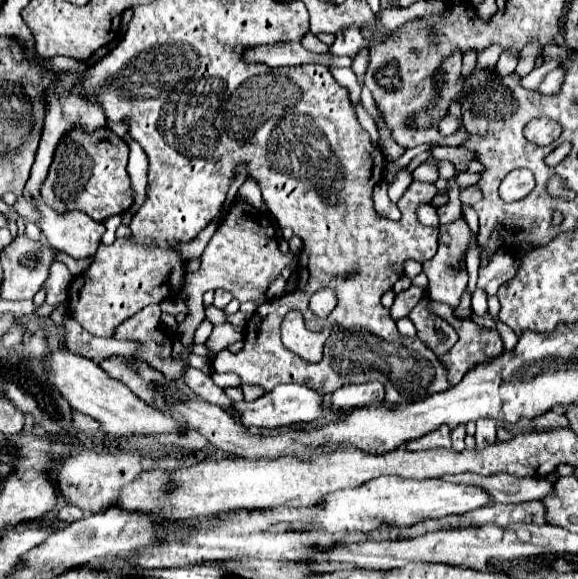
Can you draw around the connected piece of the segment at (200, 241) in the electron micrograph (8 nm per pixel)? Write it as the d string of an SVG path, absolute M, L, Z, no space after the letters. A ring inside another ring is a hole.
M213 221L209 227L205 227L193 241L189 241L189 243L181 243L181 245L177 245L177 253L181 255L181 257L185 257L185 259L195 259L195 257L201 257L201 253L203 253L203 249L207 247L207 243L209 243L209 239L213 237L213 233L215 233L215 229L217 229L217 223Z

